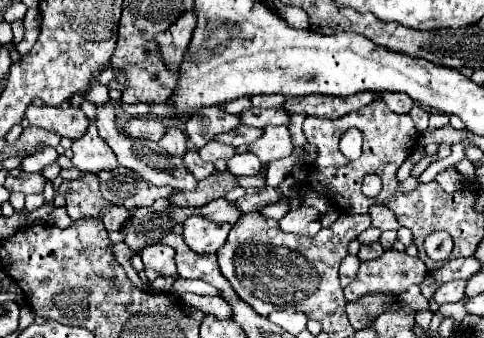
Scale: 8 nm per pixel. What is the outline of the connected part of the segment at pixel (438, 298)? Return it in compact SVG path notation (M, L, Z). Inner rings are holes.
M450 281L450 283L444 283L444 285L432 295L432 299L434 299L438 305L462 301L462 299L464 299L464 287L466 287L466 281Z

